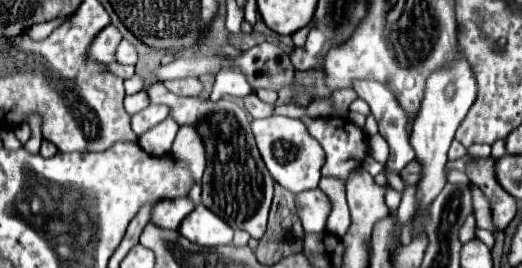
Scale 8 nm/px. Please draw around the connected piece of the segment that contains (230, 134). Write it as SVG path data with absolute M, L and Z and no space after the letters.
M161 82L151 84L147 94L153 104L169 106L169 116L179 126L199 126L197 132L207 152L207 168L203 174L203 204L219 218L223 218L231 228L247 230L251 238L259 240L265 234L275 182L255 146L255 138L249 130L249 114L245 114L245 108L233 100L211 102L209 98L181 98L171 94Z

